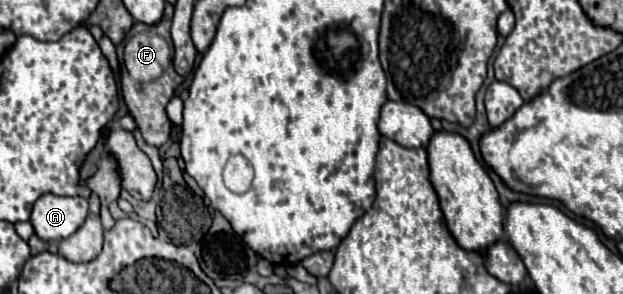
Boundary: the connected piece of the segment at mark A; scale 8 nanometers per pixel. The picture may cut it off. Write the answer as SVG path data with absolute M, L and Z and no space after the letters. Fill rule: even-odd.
M45 194L31 212L35 234L43 242L59 242L69 238L87 218L87 200L79 196Z

